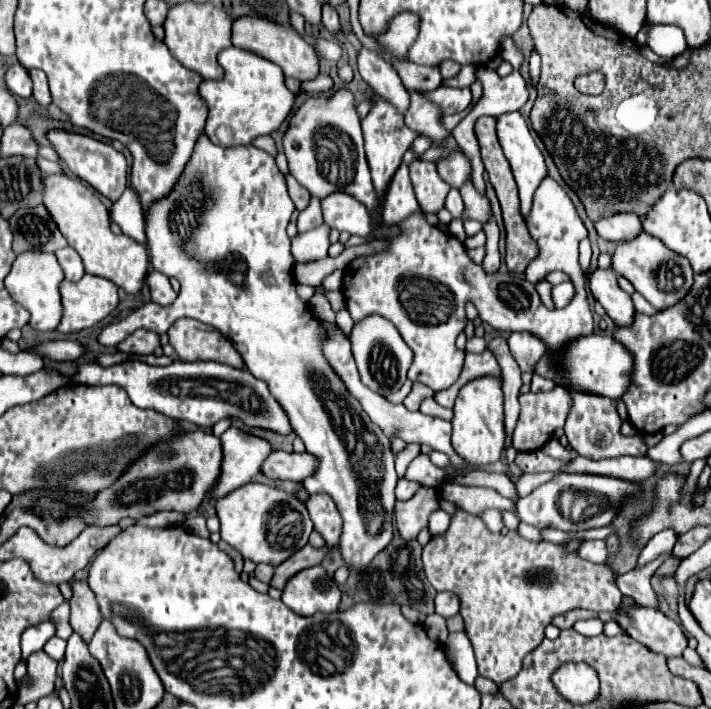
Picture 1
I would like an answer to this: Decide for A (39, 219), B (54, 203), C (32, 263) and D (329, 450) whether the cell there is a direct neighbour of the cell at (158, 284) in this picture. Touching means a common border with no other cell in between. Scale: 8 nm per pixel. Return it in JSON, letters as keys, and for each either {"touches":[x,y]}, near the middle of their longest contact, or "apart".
{"A":"apart","B":{"touches":[147,275]},"C":"apart","D":{"touches":[165,305]}}

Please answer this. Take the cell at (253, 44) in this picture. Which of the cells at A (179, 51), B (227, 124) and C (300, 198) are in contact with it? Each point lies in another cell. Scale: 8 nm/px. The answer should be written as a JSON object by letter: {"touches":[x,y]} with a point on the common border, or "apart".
{"A":{"touches":[231,32]},"B":{"touches":[262,57]},"C":"apart"}

